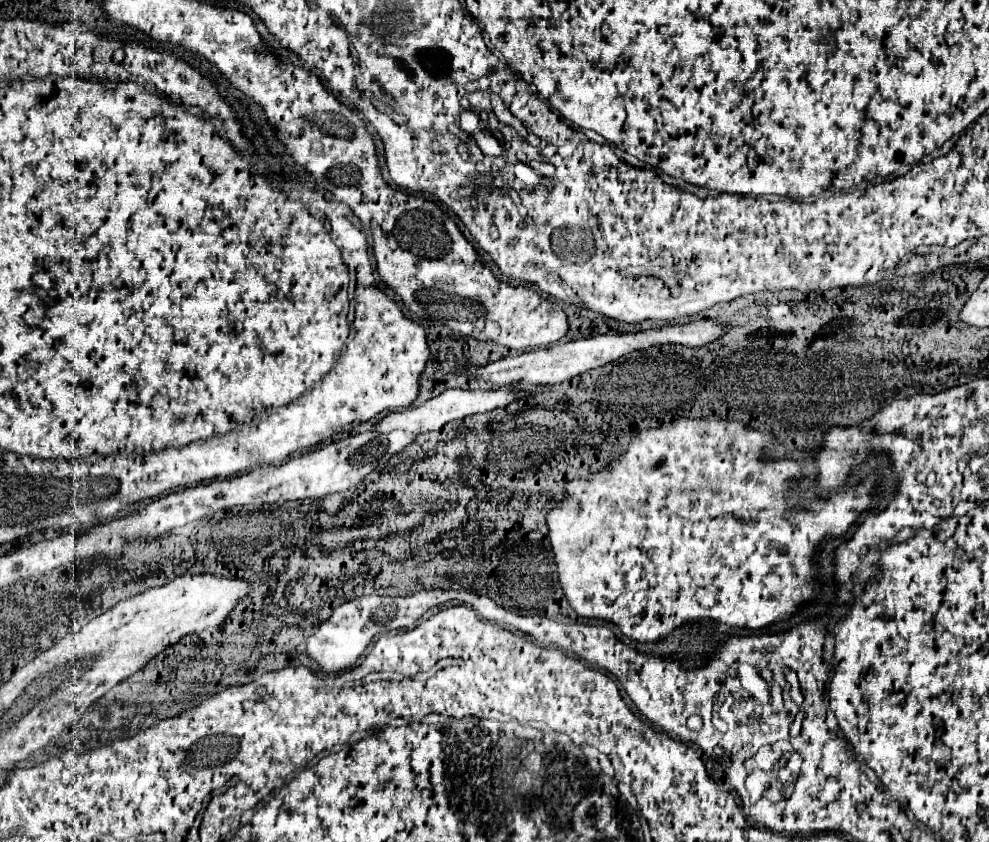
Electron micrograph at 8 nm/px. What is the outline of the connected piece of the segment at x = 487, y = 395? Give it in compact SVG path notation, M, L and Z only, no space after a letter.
M450 388L450 390L444 390L440 396L434 396L434 398L426 400L420 406L408 406L406 410L390 412L388 416L384 416L380 422L374 424L374 430L380 432L380 434L388 434L392 430L424 434L424 432L440 430L444 424L448 424L452 420L462 420L462 418L478 414L478 412L488 412L488 410L494 410L494 408L504 408L506 404L510 404L512 400L522 398L522 396L528 396L528 392L510 392L506 388L500 388L500 390L462 390L462 388Z

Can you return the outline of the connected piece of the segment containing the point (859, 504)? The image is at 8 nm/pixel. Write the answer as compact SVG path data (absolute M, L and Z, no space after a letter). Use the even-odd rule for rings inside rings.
M678 418L678 420L674 420L674 422L672 422L672 424L668 424L668 426L650 428L650 430L640 432L640 434L638 434L638 436L630 442L628 452L626 452L622 458L612 460L612 462L610 462L610 466L608 466L604 472L598 472L594 478L588 478L588 480L574 480L574 482L570 482L570 484L568 484L568 488L566 488L566 498L564 498L564 502L562 502L560 506L556 506L556 508L548 514L548 528L550 528L550 534L548 534L548 536L550 536L550 540L552 540L552 550L554 550L554 556L556 556L556 564L558 564L558 578L560 578L562 590L564 590L564 594L566 594L566 598L568 598L570 606L576 610L576 614L578 614L578 616L584 616L584 618L602 618L602 620L610 620L610 622L614 622L614 624L622 630L622 634L624 634L624 636L628 636L628 638L632 638L632 640L638 640L638 642L656 642L656 640L660 640L662 636L666 636L672 628L676 628L676 626L680 626L680 624L686 624L686 622L698 622L698 620L704 620L704 618L710 618L710 620L714 620L716 624L742 626L742 628L746 626L746 628L754 628L754 630L758 630L758 628L770 626L770 624L774 624L774 622L778 622L778 620L784 620L786 616L794 614L794 612L796 612L796 606L798 606L800 602L812 600L812 598L814 598L814 588L816 588L814 578L816 578L816 574L818 574L818 572L816 572L816 568L812 566L812 556L814 556L816 546L818 546L818 544L820 544L820 540L824 540L826 536L842 536L842 534L848 530L848 526L850 526L852 522L856 522L856 520L858 520L860 512L864 512L864 510L868 510L868 508L872 508L872 506L874 506L874 496L872 496L872 492L874 492L874 488L876 488L876 484L878 484L878 478L876 478L876 476L868 476L868 478L864 478L864 482L862 482L862 484L858 484L858 486L850 488L848 492L834 494L830 500L828 500L828 498L818 497L811 488L801 494L796 490L792 490L792 484L790 484L790 490L788 490L788 482L790 482L790 480L796 480L796 478L800 476L800 466L798 466L794 460L786 458L786 456L780 456L780 458L778 458L778 462L760 462L762 448L766 448L766 446L770 446L770 444L772 444L772 436L768 436L768 434L764 434L764 432L760 432L760 430L750 430L750 428L746 428L742 422L728 422L728 420L718 420L718 418L700 418L700 420ZM803 499L808 500L806 505L801 502Z

